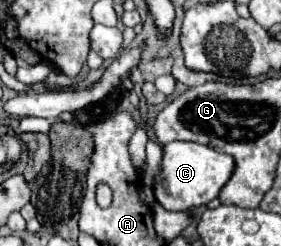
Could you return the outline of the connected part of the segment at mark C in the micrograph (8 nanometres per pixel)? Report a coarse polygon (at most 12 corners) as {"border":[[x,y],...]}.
{"border":[[192,141],[164,145],[154,197],[188,211],[218,197],[234,159]]}

